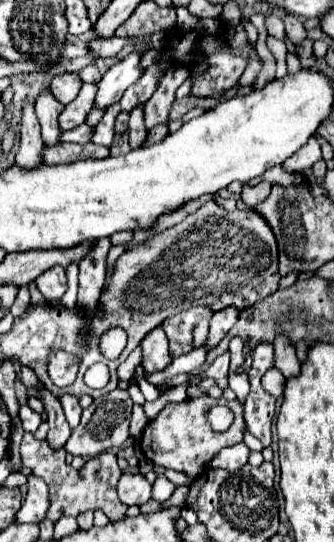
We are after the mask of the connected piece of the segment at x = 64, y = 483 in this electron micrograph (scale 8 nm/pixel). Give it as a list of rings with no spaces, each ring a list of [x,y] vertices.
[[[31,433],[23,435],[21,441],[21,459],[23,467],[29,467],[33,475],[39,475],[45,479],[49,485],[49,497],[51,497],[51,507],[47,511],[47,517],[51,521],[57,521],[63,515],[73,515],[77,517],[83,511],[95,511],[101,509],[111,521],[119,521],[125,517],[127,505],[119,501],[115,495],[115,483],[119,481],[121,469],[117,465],[117,457],[113,453],[99,453],[97,457],[89,459],[81,471],[75,471],[71,465],[65,463],[65,451],[51,451],[47,447],[47,441],[37,441]]]

